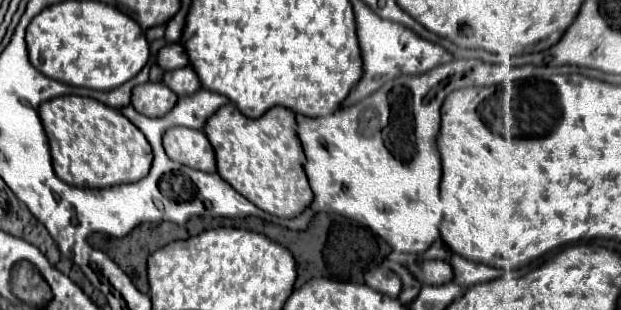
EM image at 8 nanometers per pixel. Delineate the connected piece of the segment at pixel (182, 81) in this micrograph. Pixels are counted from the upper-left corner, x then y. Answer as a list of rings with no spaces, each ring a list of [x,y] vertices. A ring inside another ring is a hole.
[[[189,65],[189,67],[183,67],[183,69],[175,69],[175,71],[167,71],[165,77],[163,77],[163,83],[175,91],[179,97],[181,95],[193,95],[195,91],[201,89],[201,81],[195,73],[195,69]]]

